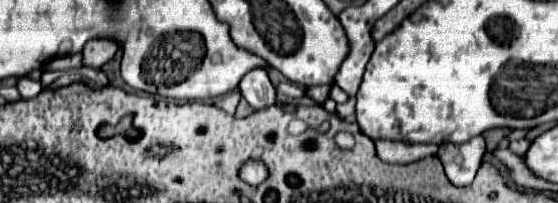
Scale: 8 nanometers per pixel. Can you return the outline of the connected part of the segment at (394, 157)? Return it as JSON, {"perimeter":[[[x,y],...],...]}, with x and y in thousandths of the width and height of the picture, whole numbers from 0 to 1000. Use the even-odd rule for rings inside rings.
{"perimeter":[[[676,690],[672,729],[676,729],[676,768],[694,808],[737,808],[737,798],[747,798],[762,768],[772,768],[772,719],[765,719],[765,709]]]}

